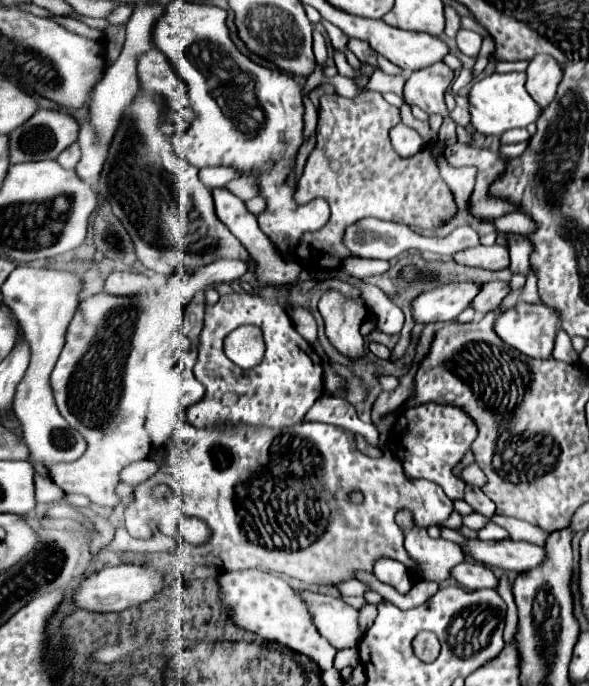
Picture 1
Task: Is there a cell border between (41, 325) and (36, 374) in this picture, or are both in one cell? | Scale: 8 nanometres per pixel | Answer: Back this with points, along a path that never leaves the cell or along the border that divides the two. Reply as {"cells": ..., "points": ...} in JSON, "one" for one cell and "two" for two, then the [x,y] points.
{"cells":"one","points":[[43,360]]}

